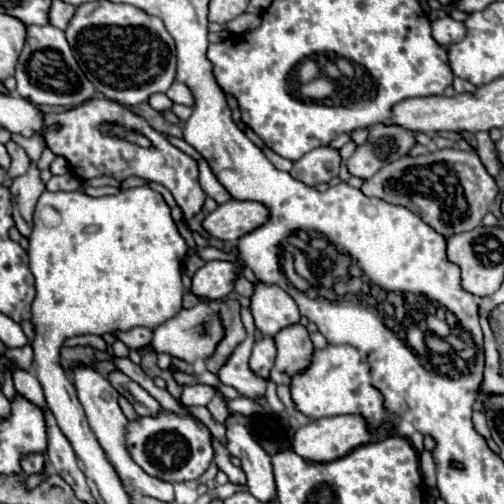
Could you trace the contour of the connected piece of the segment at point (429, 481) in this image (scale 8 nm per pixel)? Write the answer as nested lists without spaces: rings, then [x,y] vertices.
[[[424,450],[422,460],[426,460],[426,462],[420,462],[420,470],[422,470],[422,476],[424,476],[424,484],[428,488],[436,488],[436,468],[432,464],[432,454]]]

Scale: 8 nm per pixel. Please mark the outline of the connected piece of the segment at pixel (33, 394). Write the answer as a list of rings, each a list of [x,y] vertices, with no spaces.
[[[14,368],[14,384],[22,396],[32,400],[34,404],[40,404],[40,408],[44,412],[48,412],[48,406],[44,404],[44,394],[40,392],[40,382],[36,380],[36,376],[32,376],[30,372],[24,372],[20,368]]]

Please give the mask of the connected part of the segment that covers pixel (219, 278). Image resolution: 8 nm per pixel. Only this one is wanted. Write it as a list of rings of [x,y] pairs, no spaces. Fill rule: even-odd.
[[[212,260],[206,262],[192,278],[192,292],[196,296],[206,296],[212,300],[220,300],[234,290],[234,264],[228,260]]]

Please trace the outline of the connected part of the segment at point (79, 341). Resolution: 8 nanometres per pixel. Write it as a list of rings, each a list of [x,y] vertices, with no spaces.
[[[74,336],[74,338],[68,338],[63,346],[90,346],[90,348],[102,350],[102,352],[108,350],[108,344],[104,342],[102,336]]]

